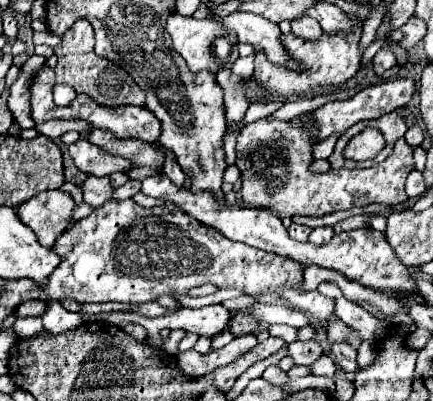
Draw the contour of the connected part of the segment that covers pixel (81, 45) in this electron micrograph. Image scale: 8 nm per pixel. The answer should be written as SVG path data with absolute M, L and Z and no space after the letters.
M77 19L73 27L61 37L61 45L53 47L53 53L57 55L57 67L55 75L59 83L67 83L75 89L75 93L89 95L95 103L105 105L105 107L119 107L119 105L145 105L145 93L139 89L139 85L131 79L127 71L123 71L119 65L115 65L109 59L103 59L95 55L93 51L95 37L93 37L93 27L87 19Z

